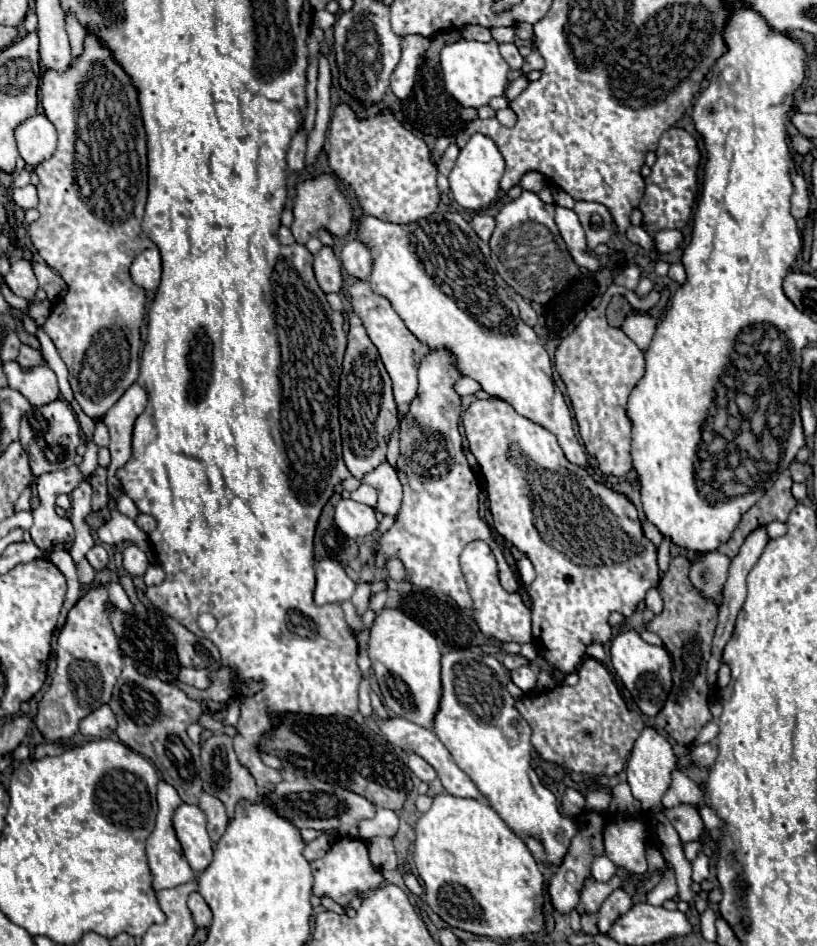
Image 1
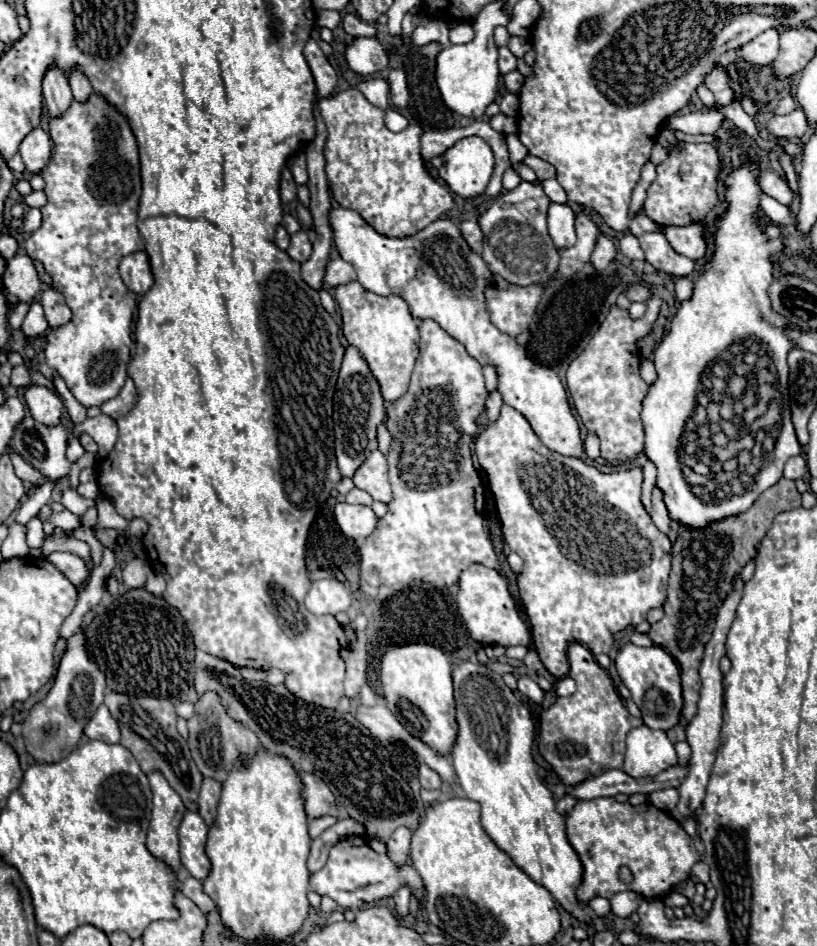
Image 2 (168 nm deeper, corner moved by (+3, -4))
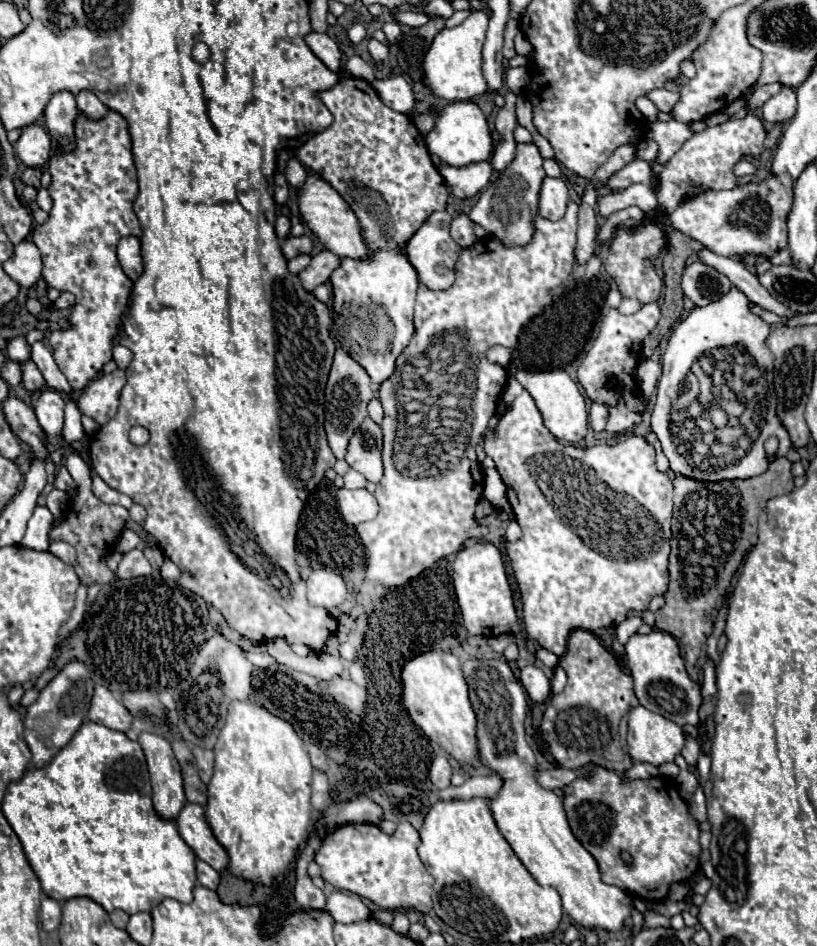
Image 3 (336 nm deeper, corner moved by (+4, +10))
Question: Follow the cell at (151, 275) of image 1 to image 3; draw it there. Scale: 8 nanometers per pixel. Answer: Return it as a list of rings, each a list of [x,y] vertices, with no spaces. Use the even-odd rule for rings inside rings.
[[[127,236],[121,238],[117,244],[117,258],[123,272],[135,282],[143,274],[143,258],[141,258],[141,244],[139,238]]]

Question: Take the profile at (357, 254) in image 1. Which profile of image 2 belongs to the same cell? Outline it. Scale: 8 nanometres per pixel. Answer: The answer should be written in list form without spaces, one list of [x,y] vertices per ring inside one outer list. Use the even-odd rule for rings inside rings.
[[[334,258],[326,264],[326,274],[324,274],[324,290],[330,290],[330,288],[336,288],[340,284],[348,284],[356,280],[356,272],[354,268],[344,262],[342,258]]]

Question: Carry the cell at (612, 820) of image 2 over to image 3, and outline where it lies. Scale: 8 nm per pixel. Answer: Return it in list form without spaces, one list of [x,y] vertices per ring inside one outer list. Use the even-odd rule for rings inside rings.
[[[599,768],[595,770],[595,778],[579,778],[579,782],[571,782],[571,786],[563,788],[565,798],[563,798],[563,808],[569,820],[569,826],[575,834],[575,838],[583,844],[583,848],[597,860],[601,880],[605,884],[613,884],[621,890],[627,890],[631,896],[643,898],[647,902],[655,900],[661,902],[669,886],[673,882],[685,882],[693,878],[699,870],[699,826],[697,820],[689,814],[687,804],[677,792],[677,784],[667,780],[665,776],[655,776],[647,778],[647,782],[623,782],[619,774]],[[619,850],[627,850],[633,858],[633,866],[625,866],[619,860]]]

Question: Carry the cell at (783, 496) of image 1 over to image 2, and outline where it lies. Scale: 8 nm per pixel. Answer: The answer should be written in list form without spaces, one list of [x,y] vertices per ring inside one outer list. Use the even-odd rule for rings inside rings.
[[[782,478],[778,484],[768,488],[764,494],[758,496],[758,500],[748,508],[748,512],[742,512],[740,516],[728,516],[728,520],[716,520],[716,524],[708,524],[708,528],[684,528],[680,526],[678,538],[674,542],[674,552],[672,552],[672,570],[670,570],[670,582],[668,582],[668,600],[664,604],[664,618],[656,624],[652,624],[648,636],[656,646],[662,646],[666,652],[674,656],[674,660],[680,666],[682,672],[682,688],[684,688],[684,712],[682,720],[678,726],[670,728],[666,734],[668,738],[686,738],[686,724],[694,718],[696,714],[696,704],[700,698],[700,678],[698,678],[698,668],[704,656],[704,646],[712,636],[714,630],[714,620],[718,614],[720,604],[724,598],[732,592],[734,588],[734,578],[742,572],[742,568],[756,558],[756,544],[762,540],[762,536],[768,532],[772,526],[772,520],[776,514],[798,508],[800,506],[800,492],[796,490],[794,480]]]

